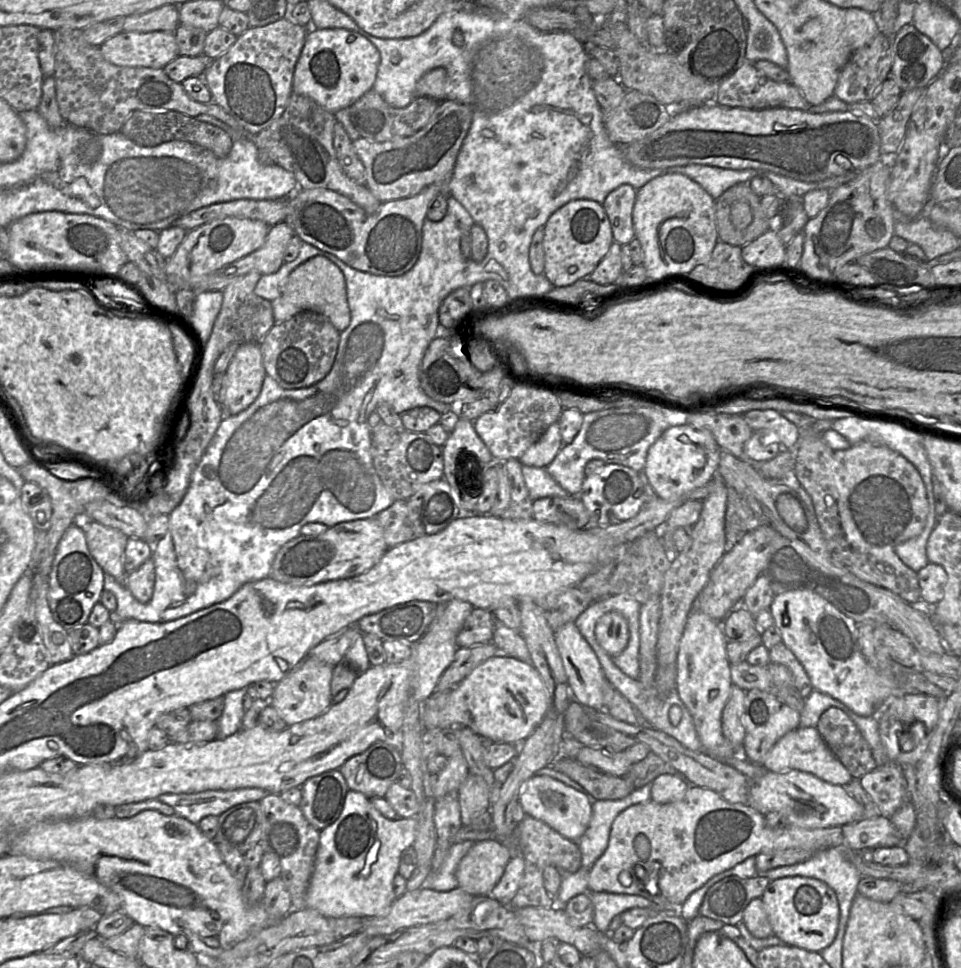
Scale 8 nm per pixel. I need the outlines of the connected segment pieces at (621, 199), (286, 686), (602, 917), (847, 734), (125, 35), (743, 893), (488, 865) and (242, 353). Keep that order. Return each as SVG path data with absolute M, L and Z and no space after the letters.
M623 184L611 191L601 204L611 224L613 241L621 246L635 238L633 207L636 193L631 185Z
M308 657L288 676L274 685L268 704L273 706L287 726L313 719L324 713L332 704L330 683L334 666L314 657Z
M587 891L594 905L592 926L609 936L609 925L616 915L633 908L653 908L656 904L637 895L614 894L609 892Z
M827 709L820 716L816 729L852 778L859 779L877 766L868 743L842 710Z
M122 31L99 47L111 64L163 69L179 56L174 32Z
M763 875L748 879L726 877L707 890L698 915L724 925L737 926L747 905L751 900L762 897L769 882Z
M474 842L456 870L458 887L468 894L488 896L501 879L513 852L502 842Z
M259 343L240 345L225 374L227 385L221 407L224 416L234 416L257 399L267 375Z

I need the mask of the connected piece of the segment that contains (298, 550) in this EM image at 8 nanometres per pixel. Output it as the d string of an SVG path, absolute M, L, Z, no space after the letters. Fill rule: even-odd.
M377 517L341 522L319 535L299 535L288 541L277 553L270 577L294 585L350 578L374 567L388 549Z

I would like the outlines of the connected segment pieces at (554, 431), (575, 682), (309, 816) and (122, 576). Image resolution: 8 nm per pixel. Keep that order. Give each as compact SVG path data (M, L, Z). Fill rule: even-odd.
M558 421L551 424L539 440L518 459L522 466L546 468L563 446Z
M575 622L564 624L555 633L555 641L567 675L572 697L584 707L596 711L606 711L603 699L603 683L608 680L594 650L581 635Z
M340 770L308 778L300 788L302 799L298 807L307 821L319 831L339 817L349 790Z
M80 517L75 523L81 523L88 550L104 573L110 574L118 583L127 587L124 551L128 537L117 529L89 518Z

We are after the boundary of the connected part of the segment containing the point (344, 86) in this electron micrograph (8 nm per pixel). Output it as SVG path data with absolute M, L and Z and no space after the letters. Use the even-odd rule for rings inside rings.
M307 28L305 44L295 65L292 91L313 99L331 113L350 107L364 93L373 89L379 50L364 36L347 29Z

